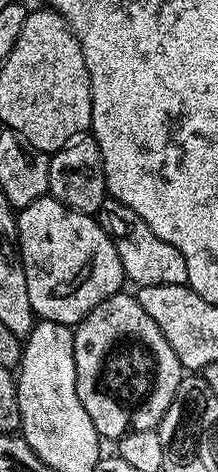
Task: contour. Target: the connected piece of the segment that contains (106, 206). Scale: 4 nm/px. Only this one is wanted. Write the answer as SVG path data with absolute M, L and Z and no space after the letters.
M108 198L99 208L97 219L101 230L105 230L105 234L113 242L113 250L117 250L117 258L121 258L124 277L130 283L132 280L139 288L187 284L189 270L185 266L185 258L181 258L181 250L165 242L165 238L157 238L157 234L149 230L141 214L133 214L129 206L125 206L119 200Z

